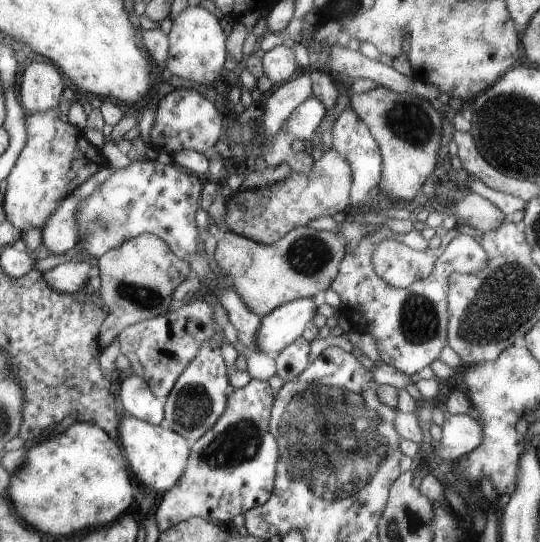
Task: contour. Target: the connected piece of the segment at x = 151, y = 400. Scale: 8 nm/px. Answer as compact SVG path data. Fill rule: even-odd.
M133 373L121 383L121 405L126 415L160 426L164 418L166 397L157 396L143 376Z

